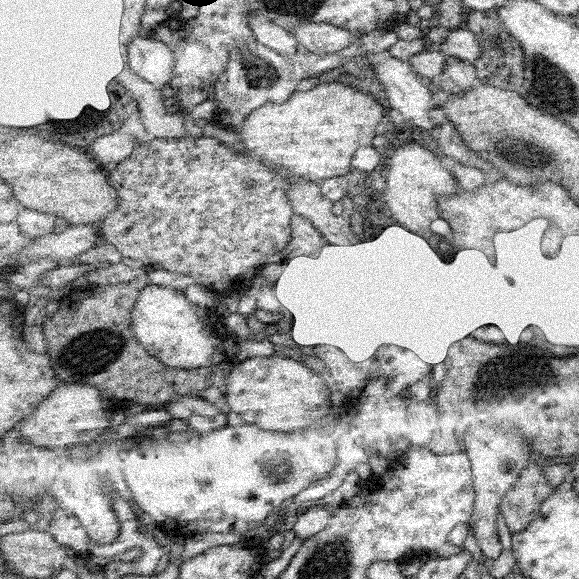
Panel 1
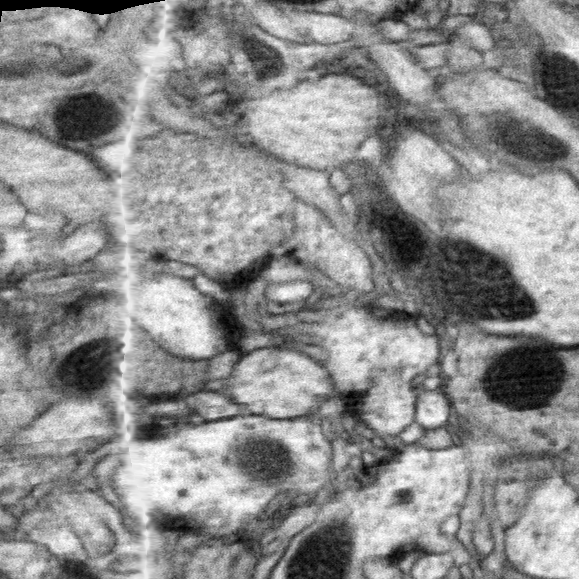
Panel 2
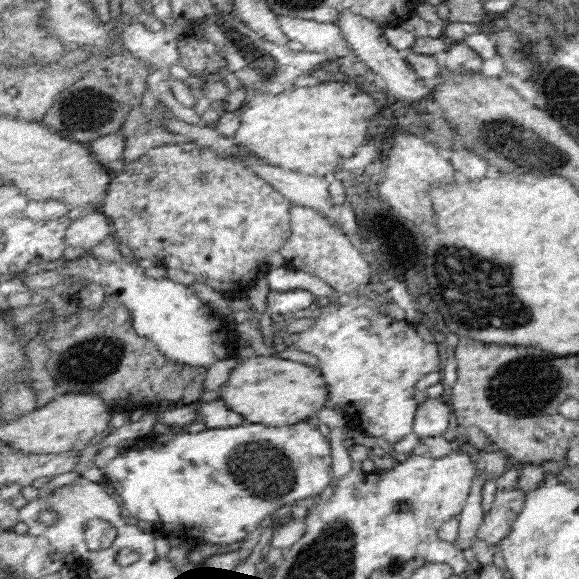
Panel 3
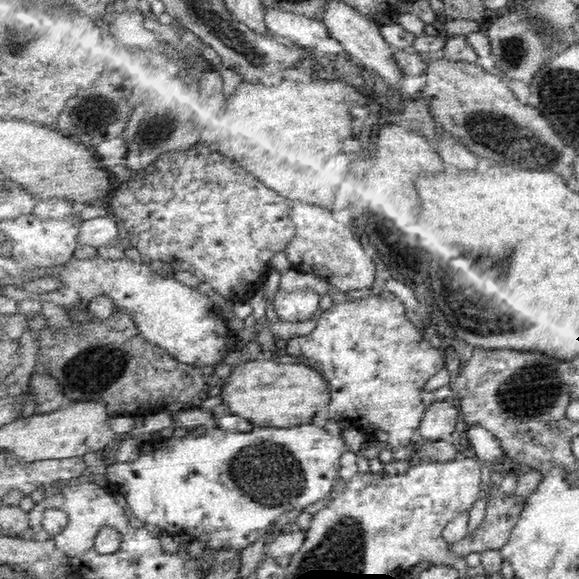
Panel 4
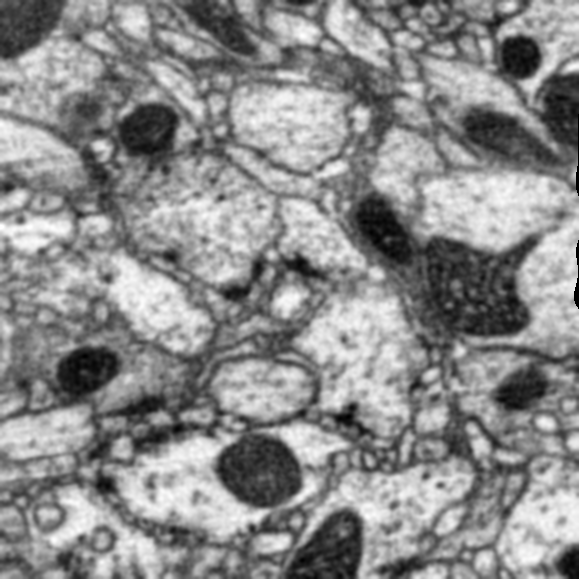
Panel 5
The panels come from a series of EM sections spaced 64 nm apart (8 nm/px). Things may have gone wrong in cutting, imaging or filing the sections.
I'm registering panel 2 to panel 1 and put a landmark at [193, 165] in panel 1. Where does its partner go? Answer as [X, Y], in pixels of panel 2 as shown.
[202, 156]

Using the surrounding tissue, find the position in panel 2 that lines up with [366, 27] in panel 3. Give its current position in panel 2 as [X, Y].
[367, 19]

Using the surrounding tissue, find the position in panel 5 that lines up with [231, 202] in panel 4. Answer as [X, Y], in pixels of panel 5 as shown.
[224, 199]

